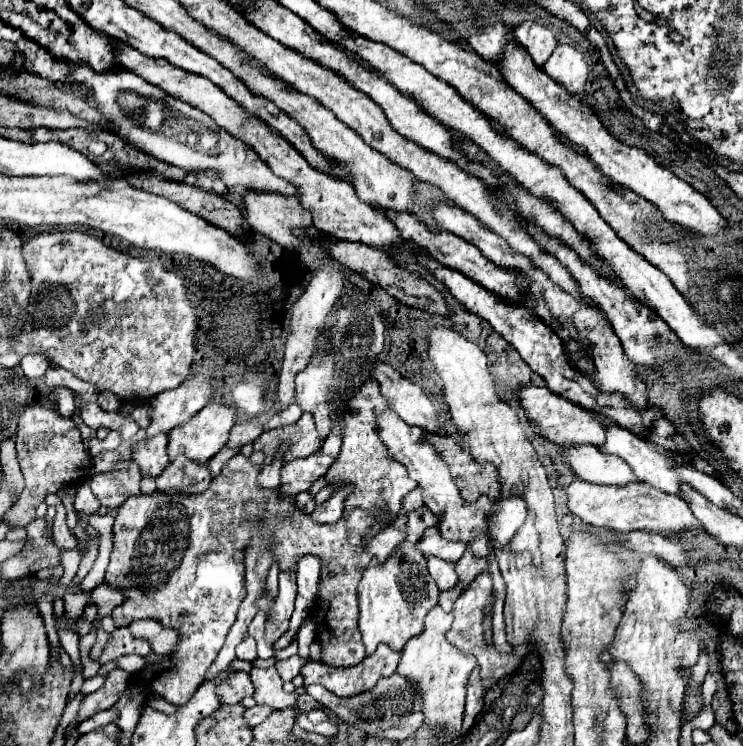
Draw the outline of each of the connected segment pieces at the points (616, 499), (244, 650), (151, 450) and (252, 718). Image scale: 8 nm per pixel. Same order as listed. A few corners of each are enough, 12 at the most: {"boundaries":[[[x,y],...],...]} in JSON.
{"boundaries":[[[576,480],[568,508],[618,532],[702,530],[682,498],[646,482]],[[244,638],[236,648],[240,660],[256,660],[254,638]],[[168,434],[132,444],[142,474],[158,476],[168,464]],[[254,706],[246,710],[244,718],[254,728],[266,720],[272,708]]]}

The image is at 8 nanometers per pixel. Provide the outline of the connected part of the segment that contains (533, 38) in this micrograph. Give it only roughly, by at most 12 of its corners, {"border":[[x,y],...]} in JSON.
{"border":[[526,20],[514,36],[542,66],[558,44],[552,30]]}

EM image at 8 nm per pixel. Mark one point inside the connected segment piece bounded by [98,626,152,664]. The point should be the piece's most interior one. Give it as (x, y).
(121, 642)

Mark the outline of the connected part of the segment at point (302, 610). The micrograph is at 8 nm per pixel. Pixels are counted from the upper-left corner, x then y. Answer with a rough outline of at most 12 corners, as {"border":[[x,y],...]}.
{"border":[[304,554],[296,562],[298,596],[290,628],[274,650],[286,648],[308,618],[318,596],[320,558]]}

